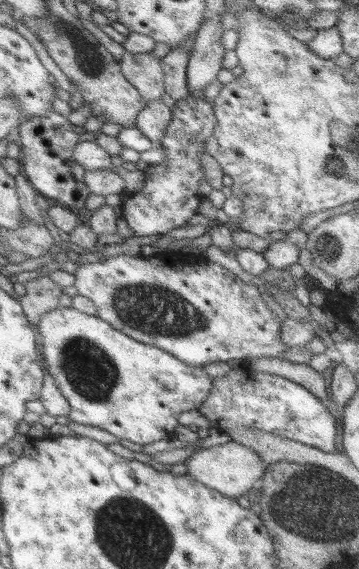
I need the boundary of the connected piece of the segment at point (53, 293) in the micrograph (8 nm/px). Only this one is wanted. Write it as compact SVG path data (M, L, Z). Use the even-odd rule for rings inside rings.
M37 276L22 285L26 293L18 296L17 301L26 320L36 326L42 314L59 306L58 296L60 296L61 288L48 276Z

